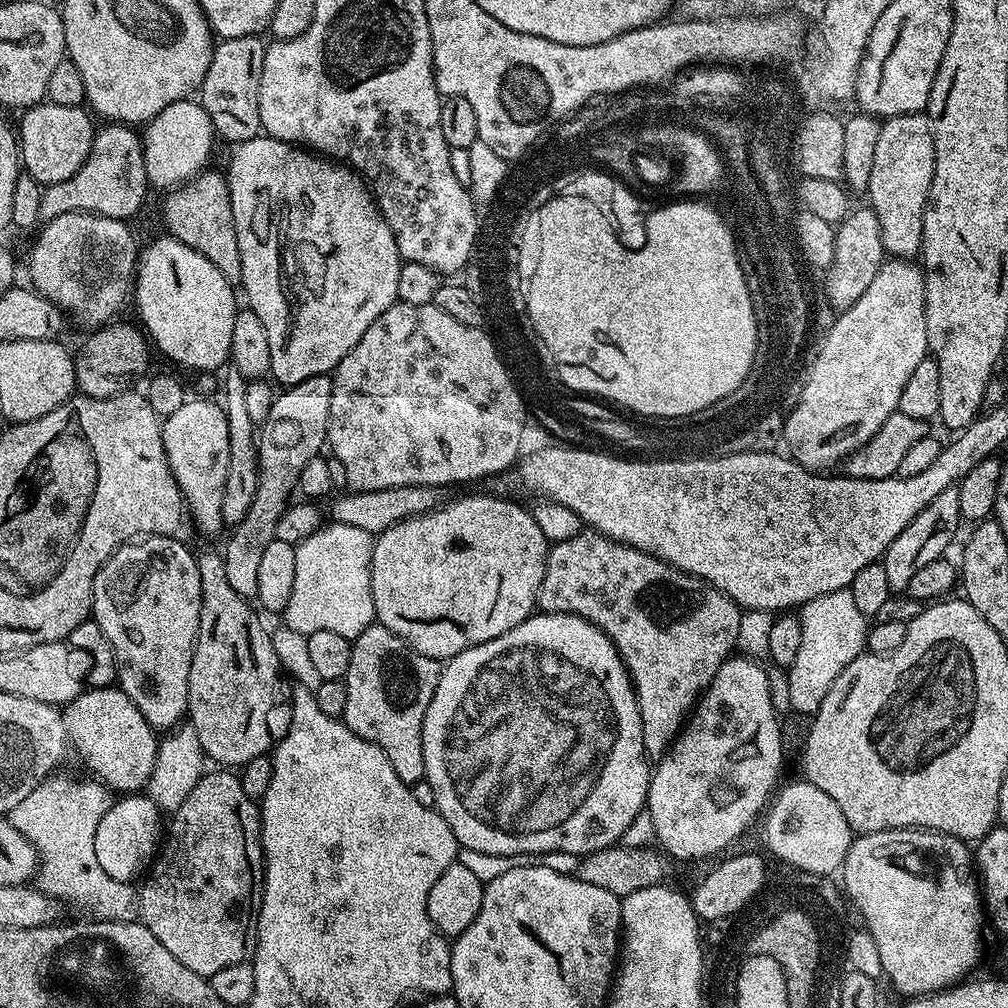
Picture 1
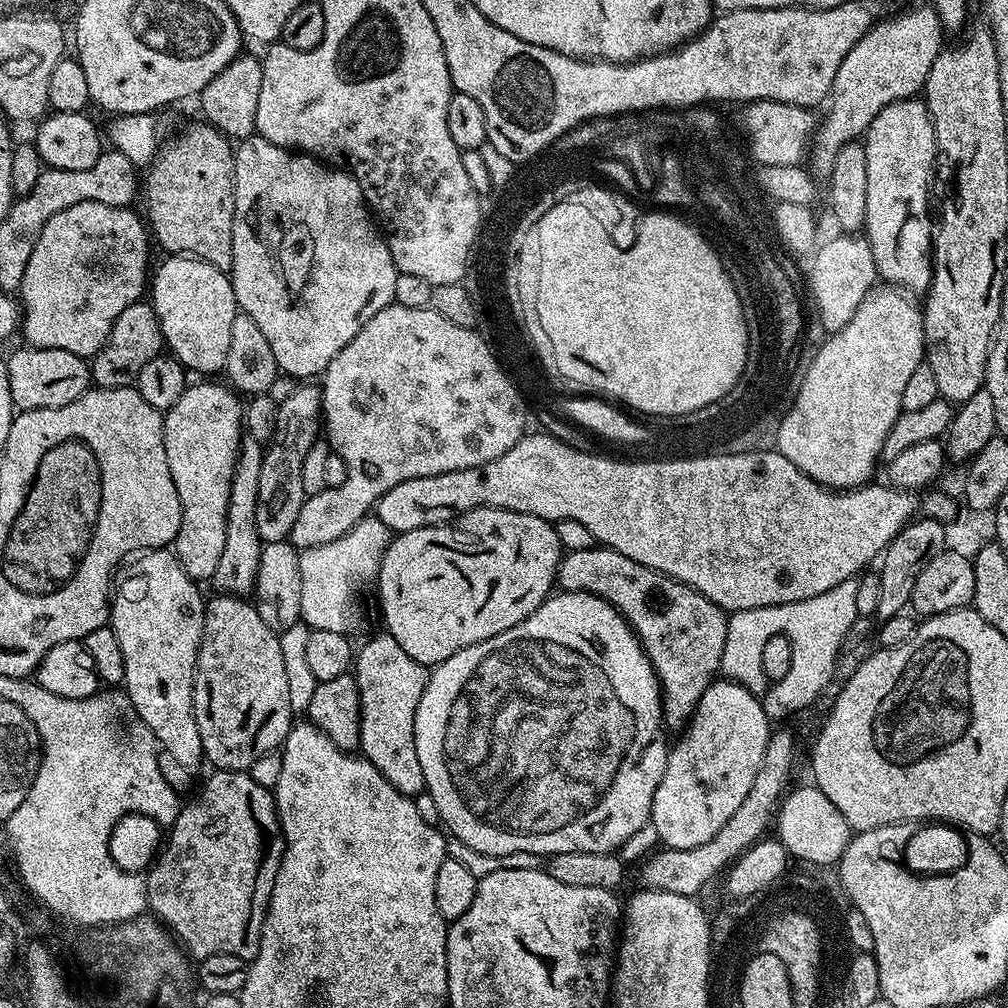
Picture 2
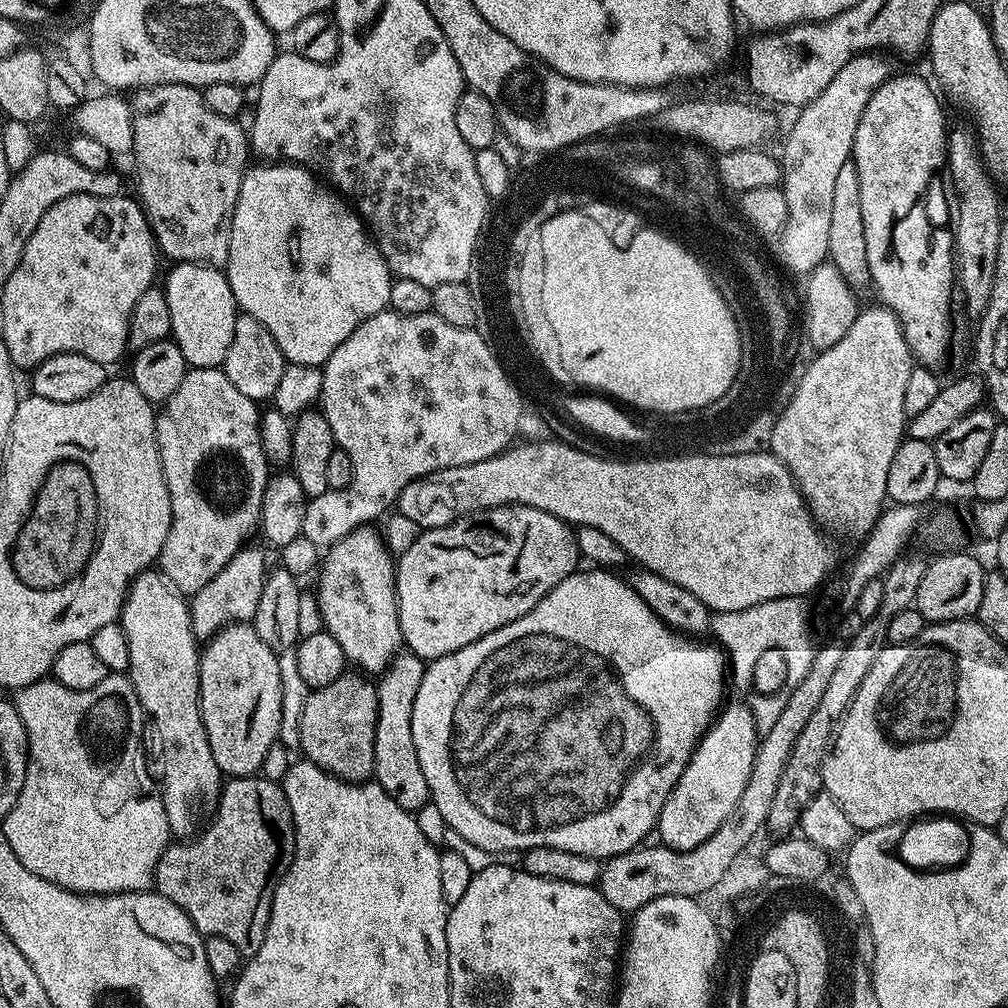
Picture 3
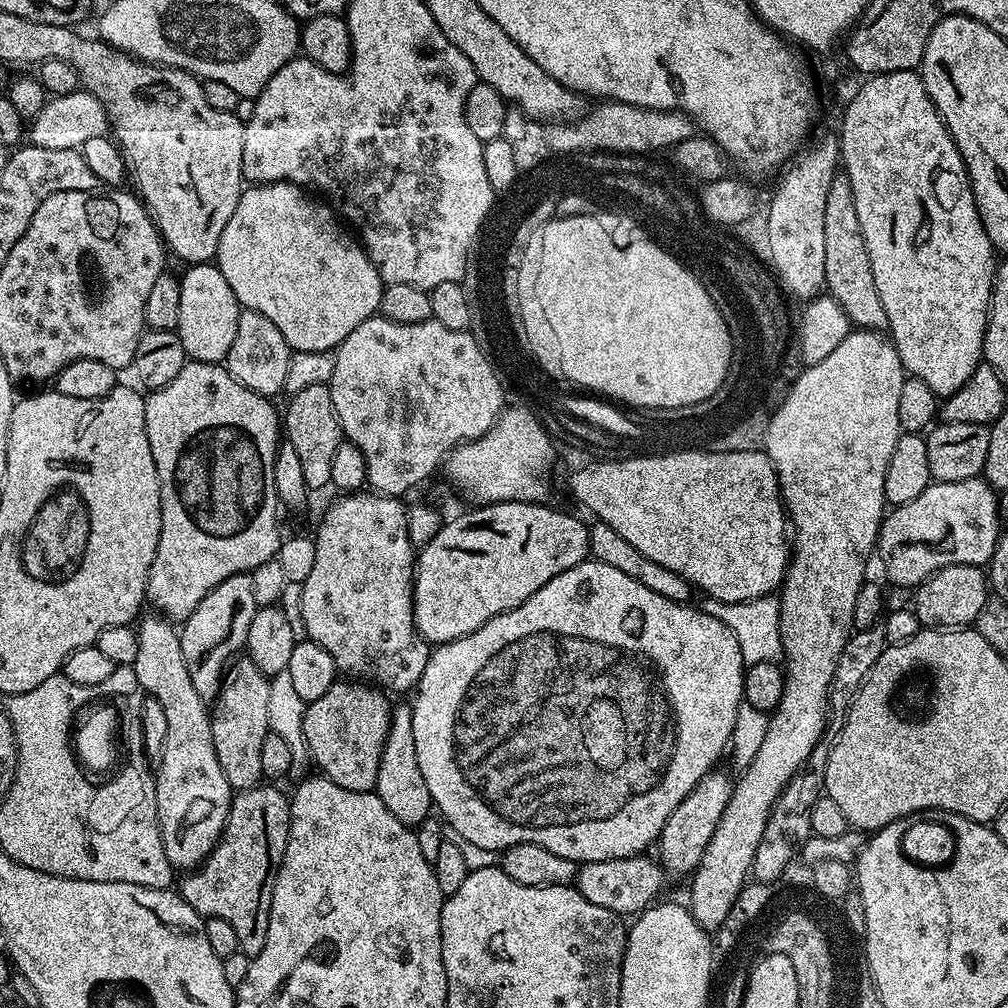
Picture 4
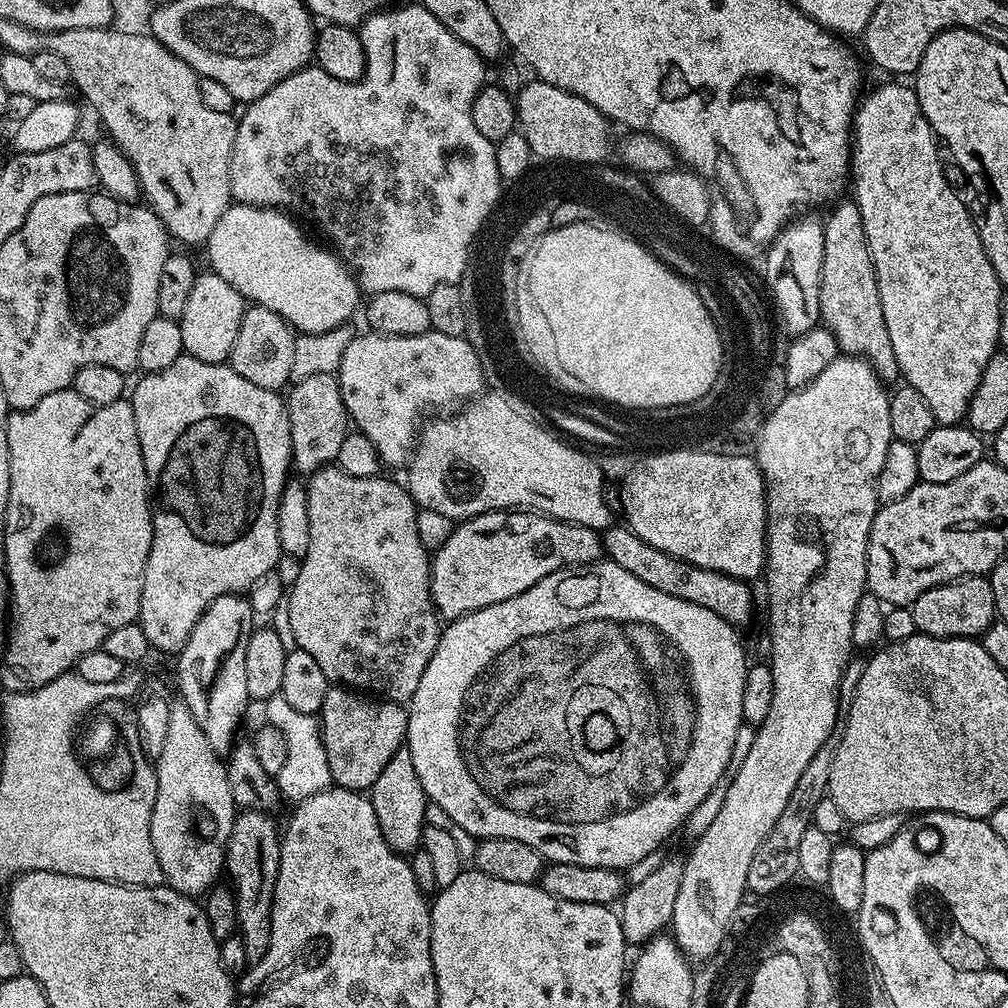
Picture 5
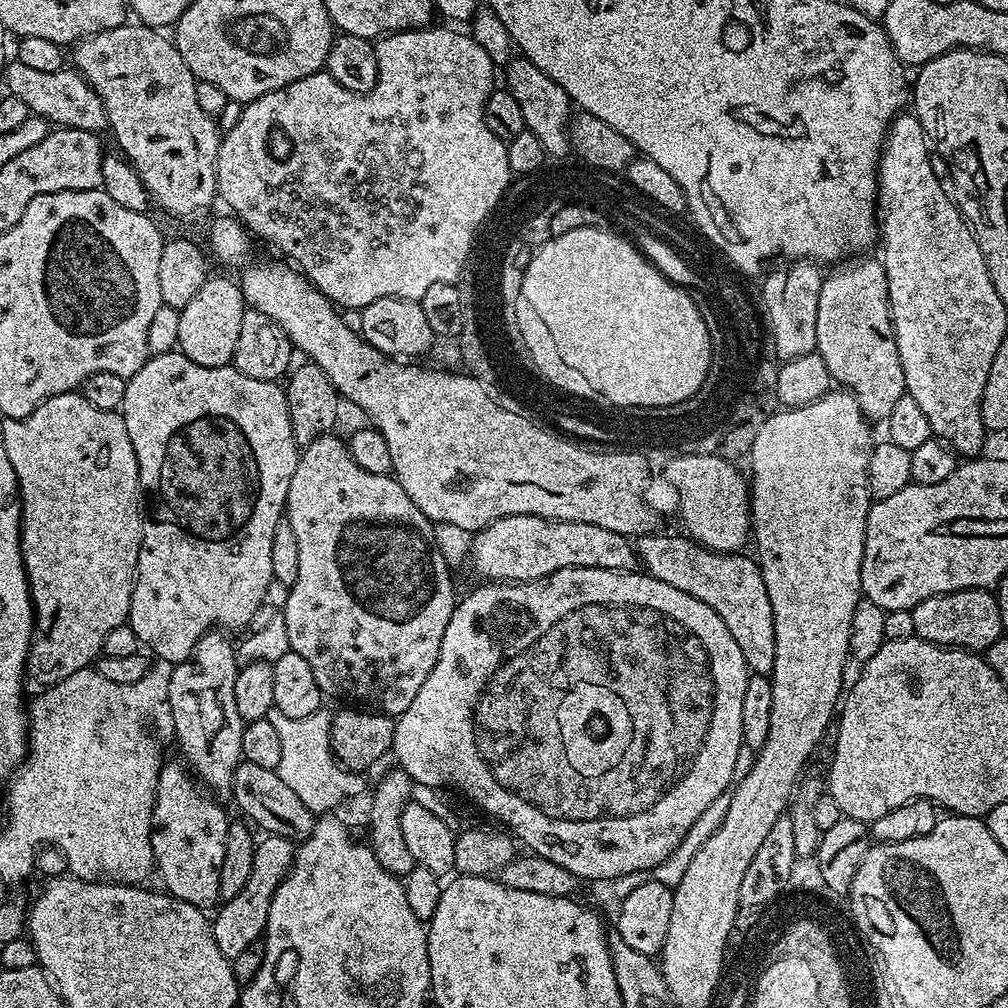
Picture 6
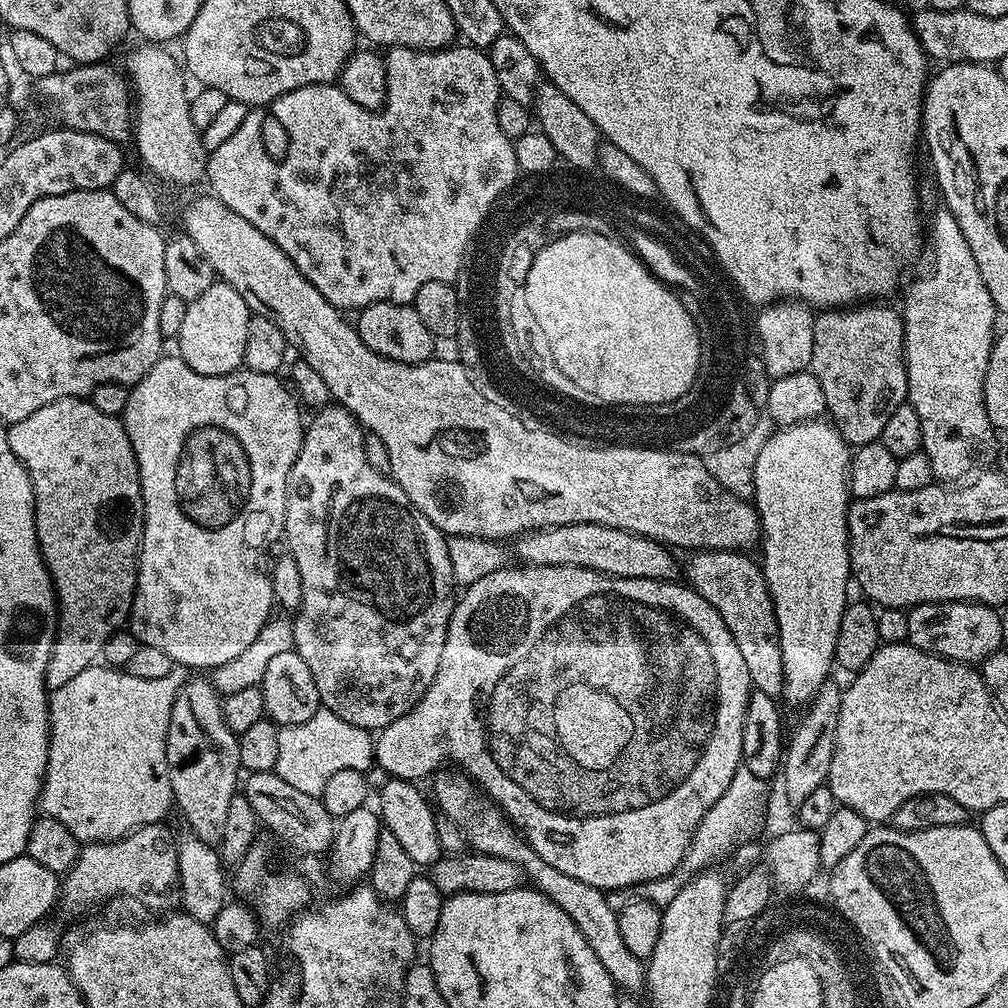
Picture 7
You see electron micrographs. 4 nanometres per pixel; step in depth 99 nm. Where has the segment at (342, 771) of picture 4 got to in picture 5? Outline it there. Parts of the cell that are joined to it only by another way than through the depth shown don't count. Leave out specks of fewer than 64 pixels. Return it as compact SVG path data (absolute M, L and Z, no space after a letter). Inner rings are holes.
M343 686L329 687L318 719L332 784L338 788L349 788L351 792L371 790L386 762L394 758L398 749L405 747L408 739L408 710L404 704Z

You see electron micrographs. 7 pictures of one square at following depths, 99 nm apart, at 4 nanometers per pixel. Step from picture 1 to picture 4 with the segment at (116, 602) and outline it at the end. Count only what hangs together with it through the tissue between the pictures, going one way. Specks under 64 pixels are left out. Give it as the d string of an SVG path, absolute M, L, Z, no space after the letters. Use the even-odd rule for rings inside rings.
M145 615L136 628L138 658L134 671L141 689L149 697L152 695L156 699L156 704L164 715L164 753L160 756L160 769L157 767L154 772L156 809L162 834L162 846L166 850L166 858L172 863L173 869L195 870L204 863L220 840L232 805L234 789L230 786L230 782L226 782L226 774L222 774L222 766L218 766L218 754L214 754L212 718L206 707L206 701L198 698L198 690L194 690L194 682L190 682L190 670L186 670L186 662L182 658L179 631L163 615L151 615L148 617Z

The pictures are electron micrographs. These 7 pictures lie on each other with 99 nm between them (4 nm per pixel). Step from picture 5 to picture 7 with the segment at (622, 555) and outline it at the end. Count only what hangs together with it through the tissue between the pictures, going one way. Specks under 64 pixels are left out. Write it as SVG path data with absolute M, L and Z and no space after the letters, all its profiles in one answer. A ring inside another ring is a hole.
M706 548L693 551L689 556L692 557L686 562L683 561L682 564L683 579L687 587L694 589L702 598L706 598L706 602L710 602L710 606L718 610L722 622L726 622L726 630L730 630L734 642L738 642L738 650L746 662L746 674L750 674L753 689L762 694L770 694L777 698L783 697L784 671L782 670L782 646L778 634L778 618L774 614L774 602L766 586L763 567L757 561L755 564L748 554L740 550L728 552L724 548L722 550Z

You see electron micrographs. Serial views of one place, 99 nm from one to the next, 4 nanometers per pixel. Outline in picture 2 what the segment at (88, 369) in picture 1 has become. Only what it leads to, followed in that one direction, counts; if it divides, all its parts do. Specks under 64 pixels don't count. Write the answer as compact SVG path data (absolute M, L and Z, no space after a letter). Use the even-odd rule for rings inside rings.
M137 302L126 306L126 310L118 314L118 322L114 322L114 330L110 330L110 338L106 338L102 350L91 357L92 384L98 388L126 388L135 385L142 366L146 366L150 358L161 355L165 348L162 326L151 303Z

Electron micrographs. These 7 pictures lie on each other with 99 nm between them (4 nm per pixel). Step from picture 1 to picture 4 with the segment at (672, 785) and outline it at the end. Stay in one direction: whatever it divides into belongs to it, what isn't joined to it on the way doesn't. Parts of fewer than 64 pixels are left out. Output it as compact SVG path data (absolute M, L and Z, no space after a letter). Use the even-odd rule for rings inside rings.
M720 771L707 772L702 782L698 782L698 786L694 786L694 790L690 790L690 794L682 798L682 802L678 802L674 814L666 818L666 826L660 831L658 841L658 849L660 848L658 860L669 877L684 875L687 877L695 872L702 862L702 854L722 818L722 810L726 810L726 802L730 802L732 793L733 781L728 780L727 774Z

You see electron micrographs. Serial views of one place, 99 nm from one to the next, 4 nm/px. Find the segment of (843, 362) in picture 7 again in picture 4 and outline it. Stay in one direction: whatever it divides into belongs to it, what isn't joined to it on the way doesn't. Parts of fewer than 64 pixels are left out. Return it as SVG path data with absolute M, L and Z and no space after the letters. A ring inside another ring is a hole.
M842 170L837 171L830 182L830 191L826 194L822 235L826 241L824 283L827 295L833 296L838 306L842 306L849 321L857 329L887 329L886 310L882 310L882 298L878 298L878 286L874 286L874 270L870 266L870 254L866 254L866 238L862 234L862 226L858 226L858 210L854 210L854 189L850 187L850 178Z

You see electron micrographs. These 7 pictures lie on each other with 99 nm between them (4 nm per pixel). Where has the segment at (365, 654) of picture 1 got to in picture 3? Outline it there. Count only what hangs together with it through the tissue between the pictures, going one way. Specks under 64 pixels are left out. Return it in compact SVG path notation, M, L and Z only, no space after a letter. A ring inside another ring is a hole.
M404 650L393 658L375 681L378 722L374 730L374 780L382 786L382 790L386 790L386 794L390 794L390 798L394 798L394 802L398 802L398 806L402 806L402 810L413 814L430 803L426 774L422 774L422 762L418 762L412 733L414 698L418 698L418 686L422 686L425 667L425 661Z

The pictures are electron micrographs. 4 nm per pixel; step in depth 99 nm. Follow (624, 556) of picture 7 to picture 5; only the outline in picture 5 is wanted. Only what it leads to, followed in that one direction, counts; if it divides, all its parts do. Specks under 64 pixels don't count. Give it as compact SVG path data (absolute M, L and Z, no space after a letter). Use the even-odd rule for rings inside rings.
M501 510L483 512L453 527L450 538L441 548L435 549L432 561L432 605L441 621L451 622L474 610L494 606L494 602L506 602L522 590L530 590L534 582L542 582L550 574L563 568L575 568L582 564L594 564L602 556L602 536L595 528L583 528L580 524L568 524L554 520L535 510Z

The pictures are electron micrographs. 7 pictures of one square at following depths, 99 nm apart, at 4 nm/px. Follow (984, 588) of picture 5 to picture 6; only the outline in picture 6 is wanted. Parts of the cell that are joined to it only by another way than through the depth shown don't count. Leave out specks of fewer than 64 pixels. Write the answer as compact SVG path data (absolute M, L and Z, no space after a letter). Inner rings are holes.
M986 588L958 590L926 598L926 602L918 602L918 606L910 611L914 618L915 636L931 644L940 644L943 648L963 648L966 652L984 654L1006 632L1002 626L1002 614L998 614L996 597Z

